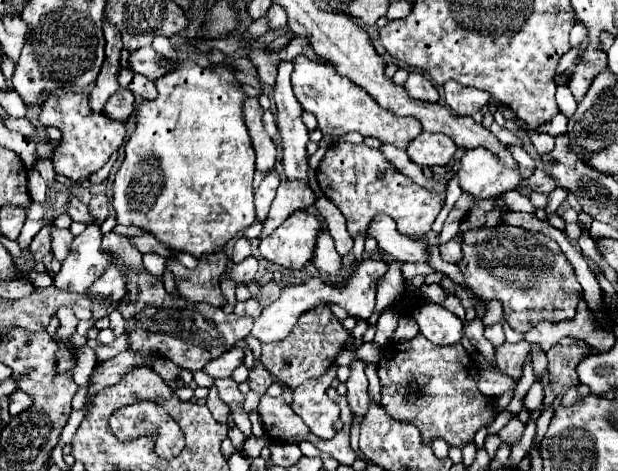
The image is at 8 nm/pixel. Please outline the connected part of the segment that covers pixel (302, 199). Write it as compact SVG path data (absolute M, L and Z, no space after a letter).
M304 182L280 184L278 194L270 206L268 218L264 220L264 228L256 242L260 242L270 232L274 232L276 226L280 226L280 222L284 222L284 218L288 218L288 214L292 214L294 210L300 210L300 208L308 208L314 202L316 202L316 194Z

